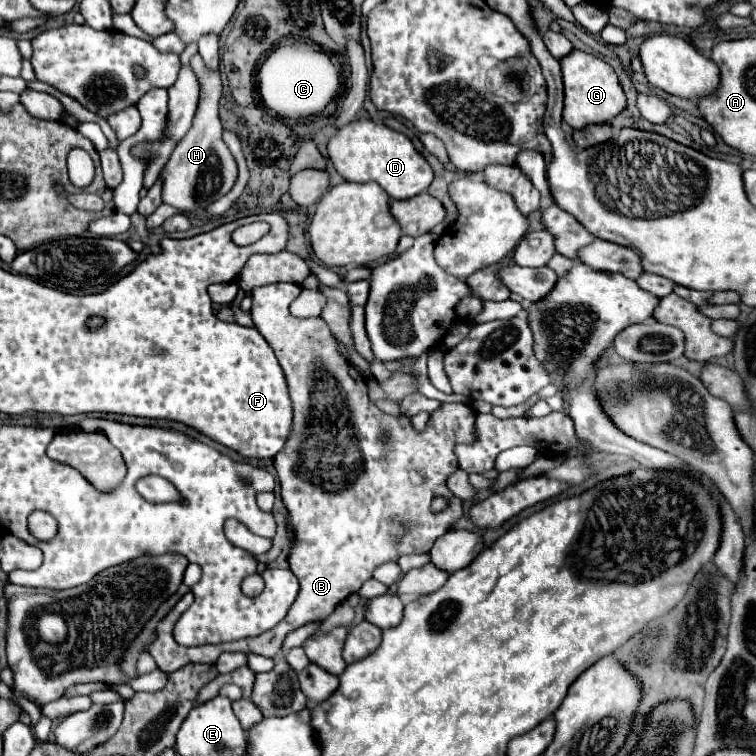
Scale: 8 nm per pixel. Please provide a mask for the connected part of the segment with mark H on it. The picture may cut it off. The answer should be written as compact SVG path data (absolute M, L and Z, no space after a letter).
M199 53L191 57L191 67L201 85L195 119L187 135L183 135L183 139L175 145L171 159L165 163L159 175L163 181L163 203L177 207L181 213L207 207L215 199L229 193L237 179L237 163L221 139L223 127L219 121L219 99L223 87L219 71L207 71L207 67L203 67L203 59Z

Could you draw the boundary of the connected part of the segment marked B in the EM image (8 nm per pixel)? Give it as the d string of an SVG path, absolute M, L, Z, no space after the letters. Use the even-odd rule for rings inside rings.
M273 283L257 287L251 293L253 297L251 317L255 329L265 337L265 341L275 351L279 365L285 373L293 405L291 439L287 439L287 447L283 447L283 451L275 455L275 469L281 483L281 497L289 511L289 523L295 533L293 547L289 553L289 569L299 579L301 585L299 595L291 611L287 613L285 621L281 621L267 633L261 633L259 637L235 643L221 643L221 645L183 647L173 639L173 625L193 601L193 595L185 593L179 599L179 603L159 621L157 637L147 647L147 651L157 661L157 669L165 673L177 671L179 667L185 667L189 663L213 665L223 651L243 651L243 653L257 653L263 657L277 657L287 633L307 623L327 619L341 601L345 601L351 593L357 593L359 587L367 579L371 579L375 567L387 561L397 561L401 555L431 551L433 543L463 515L463 501L449 491L447 477L457 471L457 457L453 453L453 447L457 443L463 443L465 439L473 439L473 423L475 423L473 409L465 403L443 403L439 409L431 413L427 427L423 431L413 429L411 417L407 415L383 413L369 399L365 377L339 353L337 341L333 339L327 323L321 317L299 319L289 313L289 305L300 292L301 289L296 284ZM433 497L445 497L451 503L451 507L435 515L431 511Z

